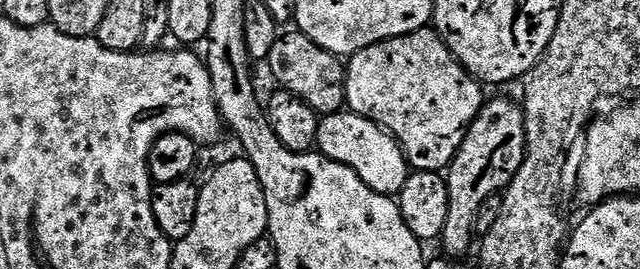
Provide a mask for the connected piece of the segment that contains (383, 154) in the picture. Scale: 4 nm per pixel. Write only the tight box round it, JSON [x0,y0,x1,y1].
[314,110,407,195]

